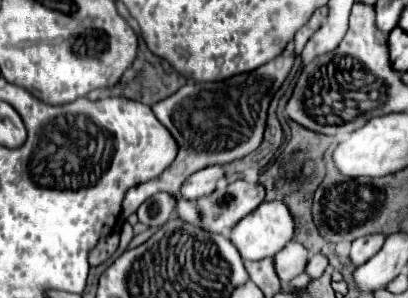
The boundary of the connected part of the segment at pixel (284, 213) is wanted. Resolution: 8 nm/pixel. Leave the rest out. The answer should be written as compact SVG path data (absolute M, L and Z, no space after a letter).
M274 200L262 202L254 212L250 212L250 216L244 216L236 224L230 240L234 242L244 260L262 260L280 252L292 240L292 236L294 236L294 216L284 202Z

